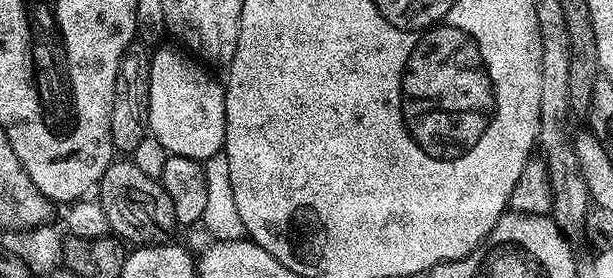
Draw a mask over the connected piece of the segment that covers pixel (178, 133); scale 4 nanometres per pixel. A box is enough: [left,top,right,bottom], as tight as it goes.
[148,47,224,161]

